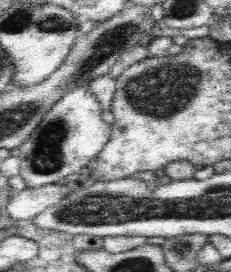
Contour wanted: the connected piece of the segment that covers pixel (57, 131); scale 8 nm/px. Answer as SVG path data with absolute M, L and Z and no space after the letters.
M88 84L74 86L74 90L68 90L50 107L36 130L19 146L19 175L26 187L31 189L57 183L70 174L85 171L86 164L96 158L111 134L111 126L102 118L99 104Z

